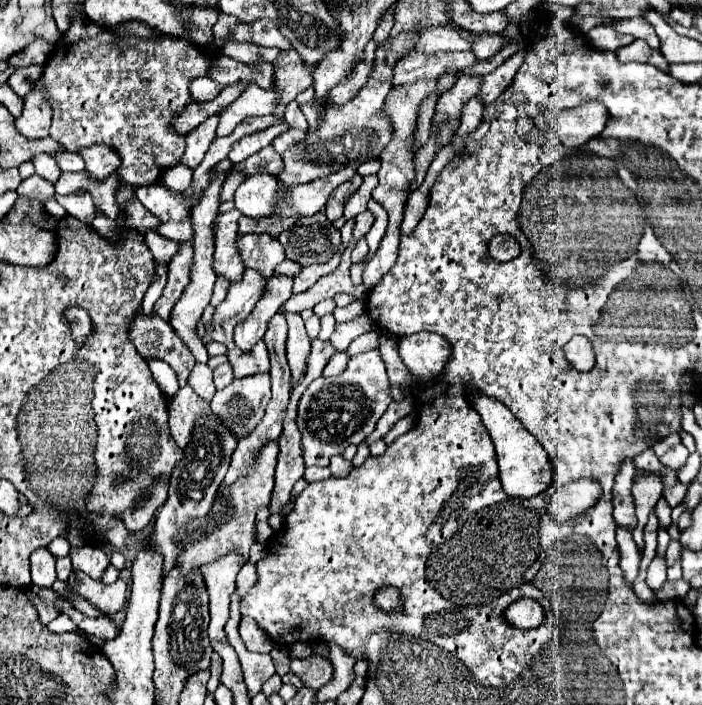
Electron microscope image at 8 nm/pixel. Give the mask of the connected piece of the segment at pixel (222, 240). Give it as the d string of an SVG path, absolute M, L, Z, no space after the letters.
M232 209L217 216L216 224L216 250L214 250L214 272L224 276L230 282L238 282L242 278L242 258L238 258L236 239L238 236L238 220L241 213Z

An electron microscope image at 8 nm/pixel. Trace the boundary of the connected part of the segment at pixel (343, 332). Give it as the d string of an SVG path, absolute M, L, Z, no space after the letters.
M362 314L360 318L356 318L356 320L352 320L352 322L336 324L336 330L334 330L330 342L332 342L338 350L344 352L354 338L358 338L358 336L370 332L372 328L374 328L374 322L372 322L366 314Z

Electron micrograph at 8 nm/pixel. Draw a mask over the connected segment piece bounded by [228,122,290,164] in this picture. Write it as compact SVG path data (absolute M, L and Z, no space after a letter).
M286 122L278 124L278 126L270 126L266 130L260 130L252 135L247 135L240 139L232 146L228 158L232 160L232 164L238 164L242 160L246 160L248 156L260 152L262 148L266 148L268 144L272 144L274 138L278 138L278 134L284 134L290 126Z

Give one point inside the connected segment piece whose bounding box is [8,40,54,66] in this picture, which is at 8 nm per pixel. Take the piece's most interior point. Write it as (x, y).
(37, 53)

